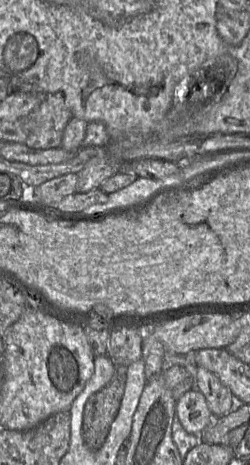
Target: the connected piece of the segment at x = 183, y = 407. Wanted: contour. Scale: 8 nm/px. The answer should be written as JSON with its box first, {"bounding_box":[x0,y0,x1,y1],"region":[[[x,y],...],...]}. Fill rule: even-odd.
{"bounding_box":[175,388,214,435],"region":[[[197,388],[176,401],[175,413],[183,428],[195,435],[200,435],[214,419],[204,395]]]}

